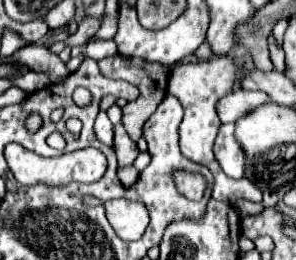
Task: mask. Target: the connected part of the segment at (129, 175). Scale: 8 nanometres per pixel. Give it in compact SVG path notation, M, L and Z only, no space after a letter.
M131 165L131 167L121 167L119 171L117 171L117 177L121 179L121 183L125 185L125 187L131 187L135 181L137 181L137 175L139 175L139 171Z

